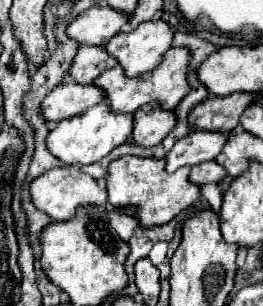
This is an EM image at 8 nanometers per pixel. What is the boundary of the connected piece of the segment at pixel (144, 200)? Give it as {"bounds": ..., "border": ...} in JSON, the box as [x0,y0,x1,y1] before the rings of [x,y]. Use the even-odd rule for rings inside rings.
{"bounds":[108,156,200,226],"border":[[[122,156],[114,160],[108,168],[108,202],[112,206],[138,206],[136,218],[142,226],[160,226],[170,222],[182,210],[200,202],[200,186],[190,182],[190,168],[184,166],[176,172],[166,172],[166,160],[142,158],[142,156]]]}

